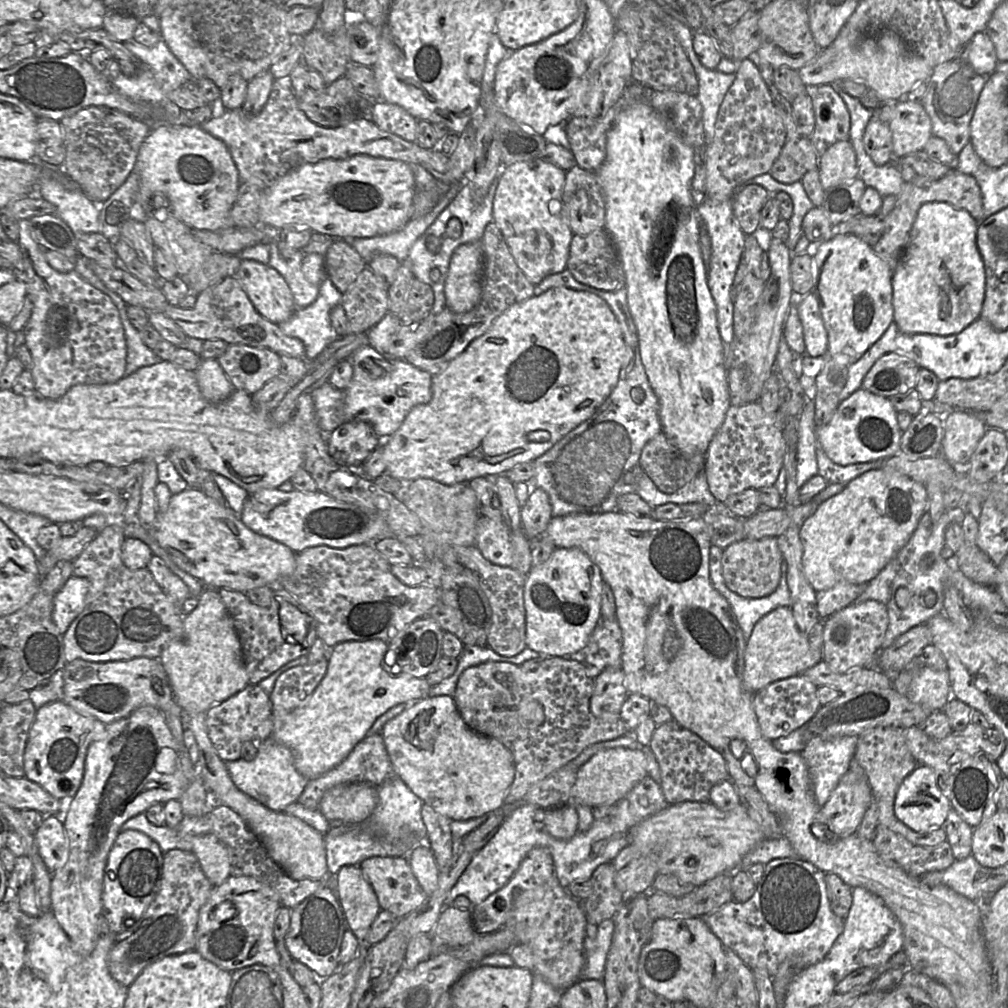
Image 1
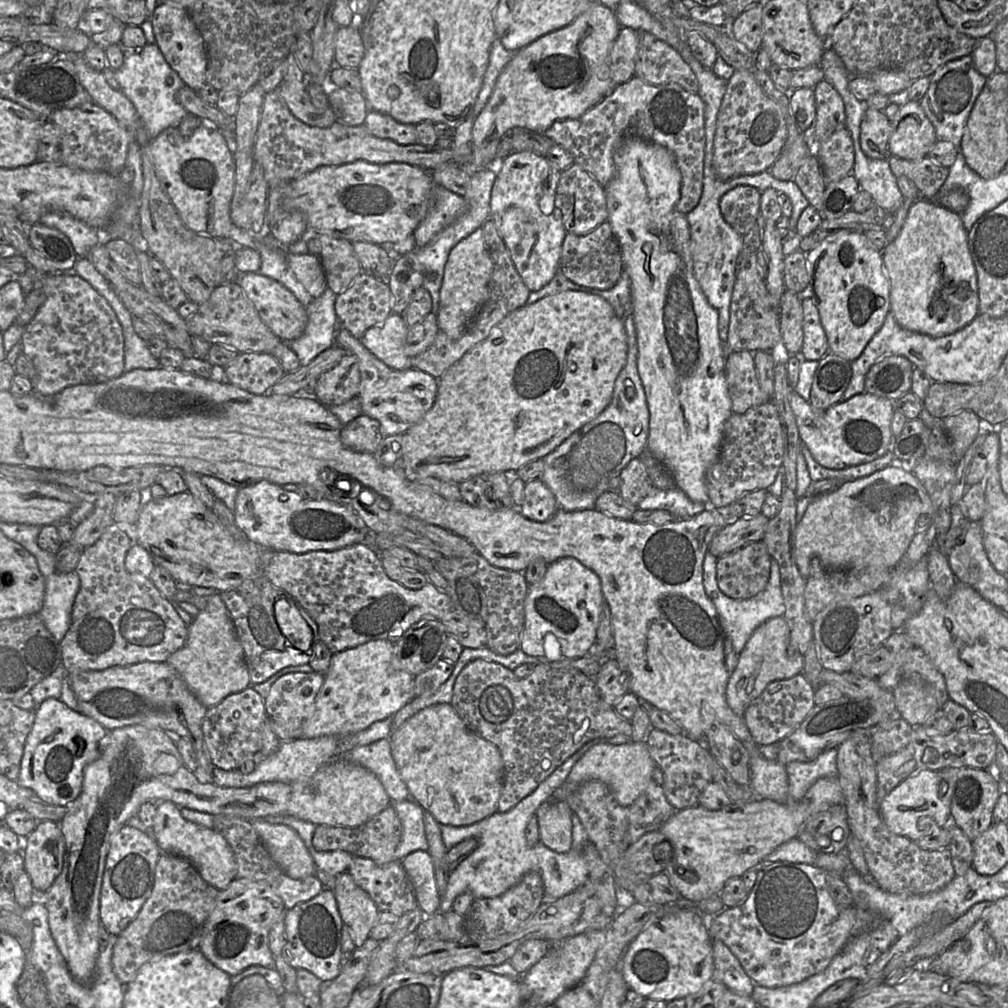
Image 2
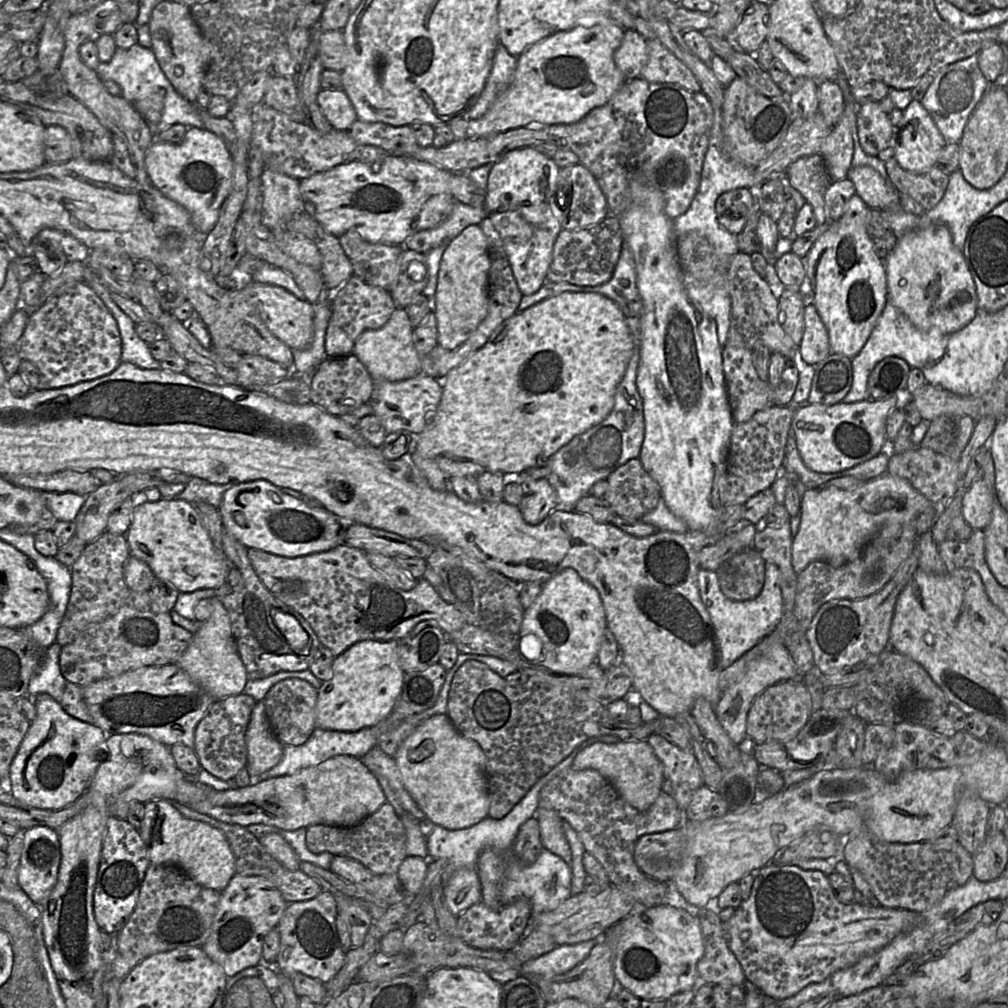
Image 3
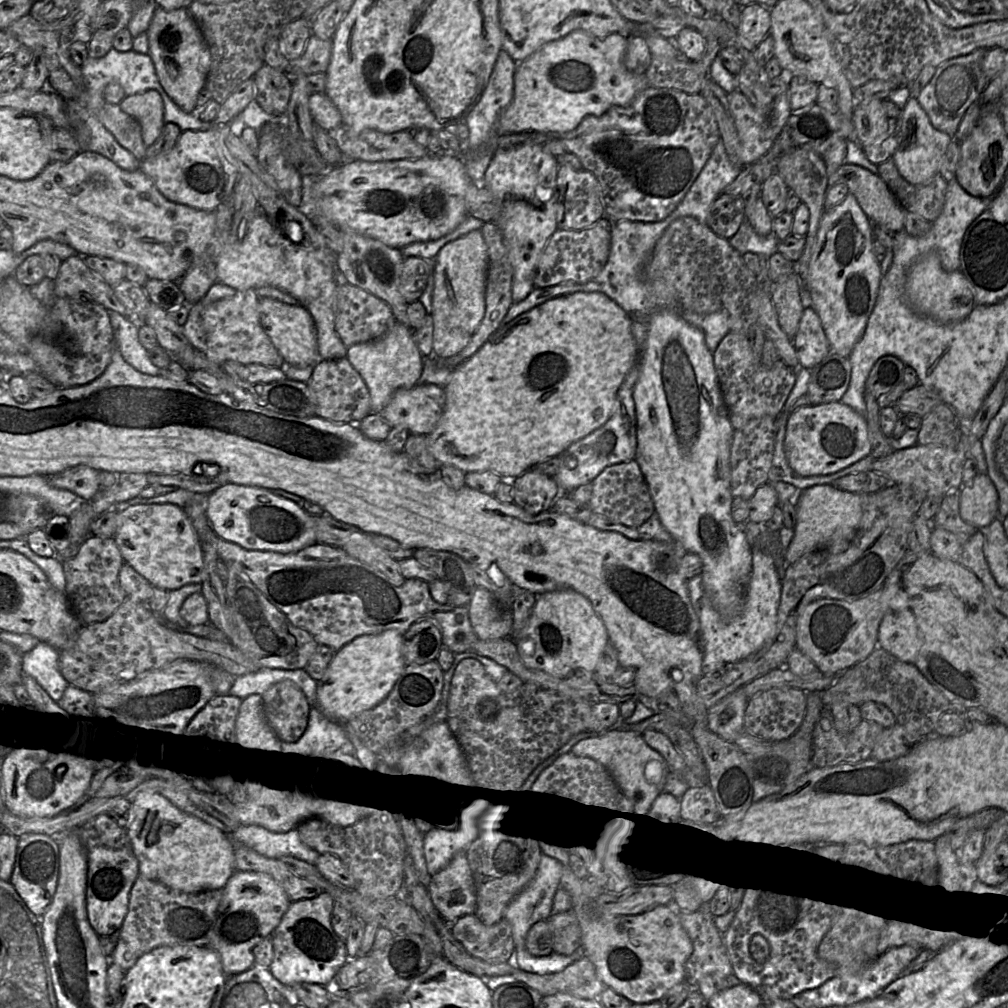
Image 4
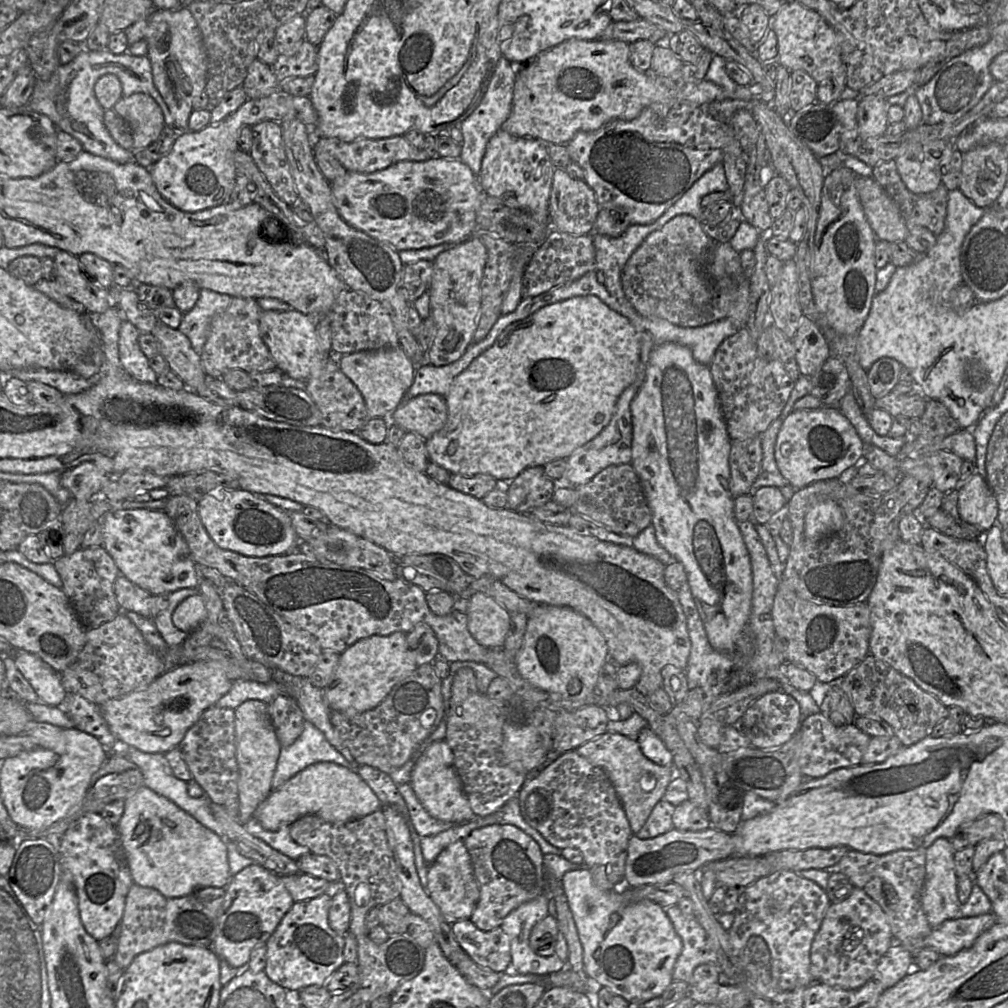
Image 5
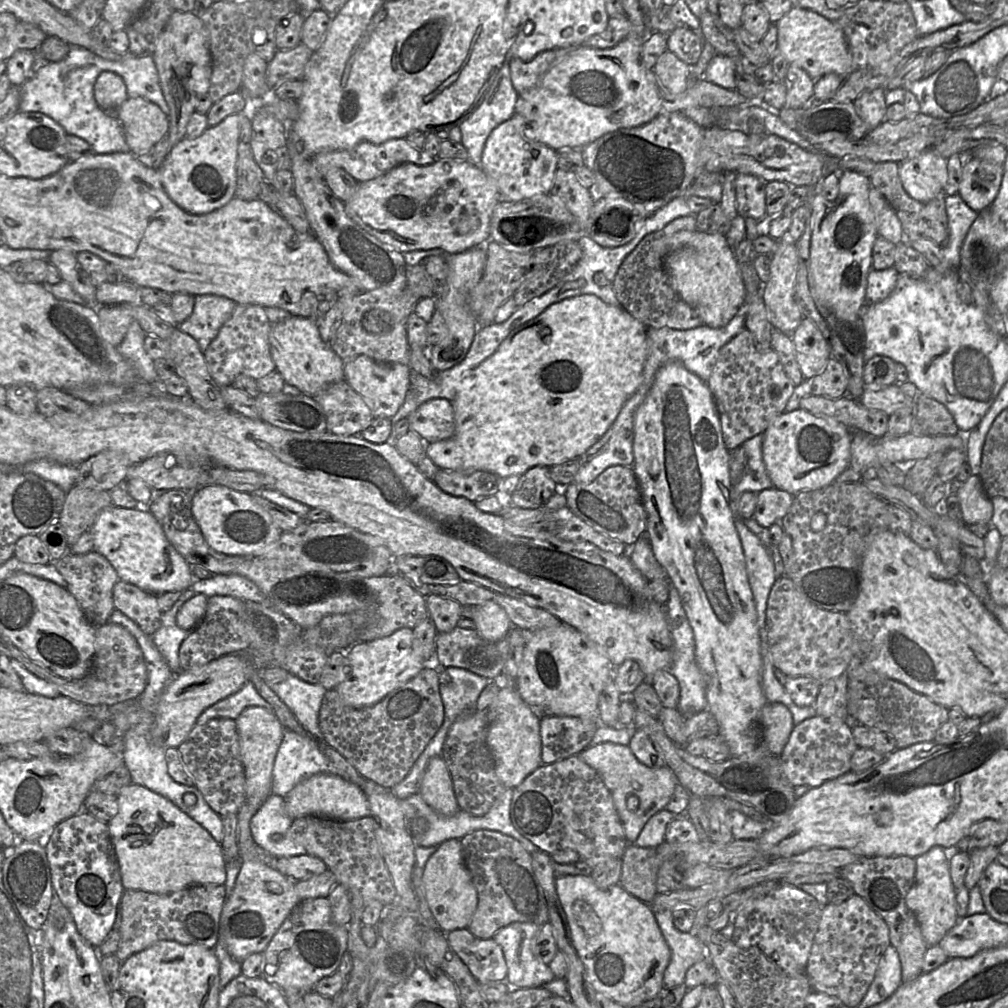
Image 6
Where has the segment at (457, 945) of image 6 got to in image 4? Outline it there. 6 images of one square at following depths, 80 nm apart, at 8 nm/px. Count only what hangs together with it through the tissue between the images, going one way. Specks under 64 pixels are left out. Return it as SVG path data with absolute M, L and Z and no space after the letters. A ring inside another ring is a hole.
M475 913L466 914L450 924L450 928L470 955L486 962L507 962L515 950L511 925L504 918L488 926Z

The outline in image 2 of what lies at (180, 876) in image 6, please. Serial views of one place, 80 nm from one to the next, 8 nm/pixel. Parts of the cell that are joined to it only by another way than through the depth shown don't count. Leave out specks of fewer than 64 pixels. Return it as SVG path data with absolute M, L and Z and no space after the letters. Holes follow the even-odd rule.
M173 802L157 803L151 835L161 853L171 853L188 859L202 878L218 890L224 890L233 879L238 877L235 857L225 838L213 828L206 828L185 820L180 813L180 807Z

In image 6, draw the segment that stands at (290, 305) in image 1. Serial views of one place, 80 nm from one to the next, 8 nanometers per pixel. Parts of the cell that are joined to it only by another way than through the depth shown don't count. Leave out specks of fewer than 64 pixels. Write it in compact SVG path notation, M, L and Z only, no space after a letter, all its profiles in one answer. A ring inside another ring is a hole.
M292 315L271 324L270 354L284 382L295 386L301 393L316 397L328 385L344 380L344 361L322 340L316 323L302 316Z

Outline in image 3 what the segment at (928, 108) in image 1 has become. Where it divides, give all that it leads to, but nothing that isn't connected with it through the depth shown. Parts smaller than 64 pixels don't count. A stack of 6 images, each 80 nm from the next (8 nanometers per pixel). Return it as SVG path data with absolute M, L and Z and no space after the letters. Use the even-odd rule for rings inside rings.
M978 53L949 64L935 74L920 103L930 114L946 143L959 144L973 110L990 85L979 68Z

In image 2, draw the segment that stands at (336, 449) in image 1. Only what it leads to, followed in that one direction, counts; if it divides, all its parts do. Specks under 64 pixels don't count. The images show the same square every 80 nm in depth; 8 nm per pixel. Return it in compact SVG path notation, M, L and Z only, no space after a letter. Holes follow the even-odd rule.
M363 414L344 425L340 433L341 442L346 448L372 454L384 437L380 423Z

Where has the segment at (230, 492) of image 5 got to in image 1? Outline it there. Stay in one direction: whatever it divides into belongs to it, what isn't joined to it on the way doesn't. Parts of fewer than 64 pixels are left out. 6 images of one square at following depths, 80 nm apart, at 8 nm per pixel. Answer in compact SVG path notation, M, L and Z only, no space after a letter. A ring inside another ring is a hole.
M278 488L260 489L249 494L239 517L252 531L286 545L295 553L322 545L343 549L353 545L375 543L378 539L392 537L385 519L375 511L339 501L321 491L304 493L295 489L289 492Z

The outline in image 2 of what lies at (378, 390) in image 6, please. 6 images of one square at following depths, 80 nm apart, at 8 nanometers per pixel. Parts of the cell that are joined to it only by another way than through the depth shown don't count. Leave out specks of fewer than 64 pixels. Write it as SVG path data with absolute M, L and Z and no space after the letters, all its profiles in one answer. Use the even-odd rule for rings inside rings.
M391 313L384 322L366 330L361 343L379 360L394 370L412 368L405 354L408 325L400 314Z

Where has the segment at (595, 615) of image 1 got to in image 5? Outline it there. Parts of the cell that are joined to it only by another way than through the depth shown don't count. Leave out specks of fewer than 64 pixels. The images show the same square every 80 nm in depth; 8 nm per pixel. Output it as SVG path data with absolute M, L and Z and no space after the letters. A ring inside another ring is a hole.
M537 604L528 615L516 665L519 674L533 686L571 701L583 701L594 693L599 672L608 659L605 638L587 617L568 607ZM574 680L580 681L581 690L571 694L569 687Z

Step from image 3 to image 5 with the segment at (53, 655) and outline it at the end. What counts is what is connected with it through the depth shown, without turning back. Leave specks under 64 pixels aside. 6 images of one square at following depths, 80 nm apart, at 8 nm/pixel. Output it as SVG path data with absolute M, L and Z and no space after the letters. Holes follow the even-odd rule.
M26 651L14 653L15 666L31 684L39 701L50 705L60 705L66 696L61 674L44 662L39 656Z

